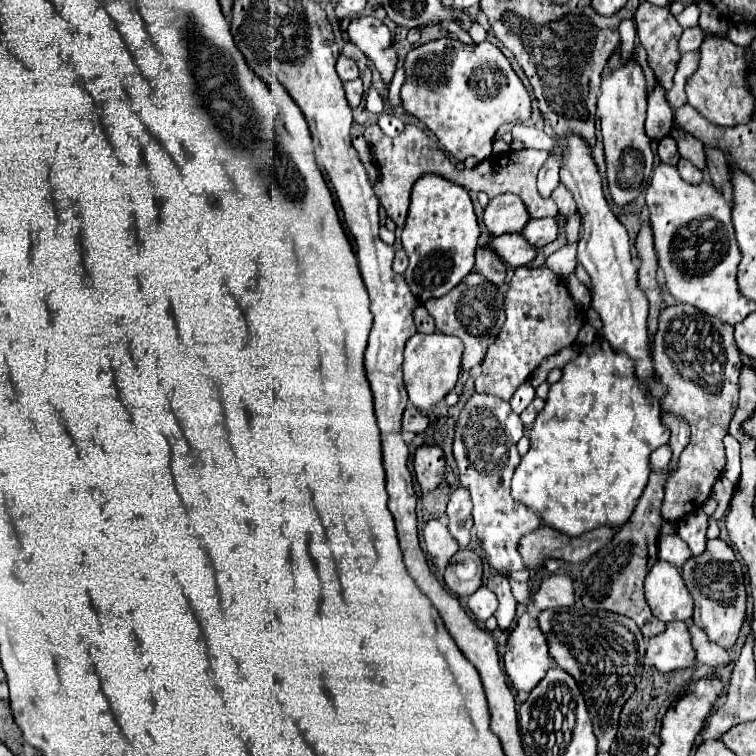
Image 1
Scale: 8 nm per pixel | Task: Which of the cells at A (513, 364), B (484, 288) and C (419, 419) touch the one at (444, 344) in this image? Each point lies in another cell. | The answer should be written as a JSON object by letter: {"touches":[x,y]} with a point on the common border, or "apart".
{"A":"apart","B":{"touches":[459,339]},"C":{"touches":[417,407]}}

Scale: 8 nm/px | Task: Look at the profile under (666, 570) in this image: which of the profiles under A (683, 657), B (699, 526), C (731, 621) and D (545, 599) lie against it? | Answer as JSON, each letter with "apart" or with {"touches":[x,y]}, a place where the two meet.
{"A":{"touches":[675,620]},"B":"apart","C":{"touches":[688,591]},"D":"apart"}

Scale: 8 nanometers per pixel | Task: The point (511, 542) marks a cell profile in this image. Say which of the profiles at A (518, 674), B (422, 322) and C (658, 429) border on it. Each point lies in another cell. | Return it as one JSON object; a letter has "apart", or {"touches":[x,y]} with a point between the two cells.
{"A":"apart","B":"apart","C":{"touches":[520,501]}}

